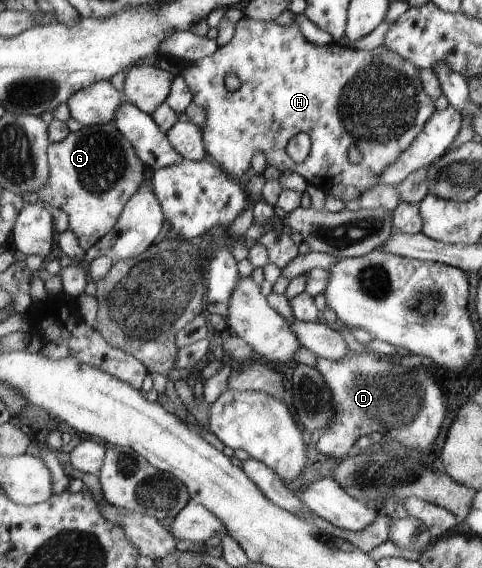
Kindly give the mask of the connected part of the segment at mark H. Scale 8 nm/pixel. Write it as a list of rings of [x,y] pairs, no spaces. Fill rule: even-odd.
[[[246,16],[236,24],[233,38],[227,45],[219,46],[215,54],[209,55],[199,63],[184,66],[180,74],[185,79],[189,91],[191,91],[192,103],[201,105],[203,109],[207,109],[207,121],[203,123],[203,127],[201,128],[206,141],[207,157],[216,162],[223,171],[229,173],[233,178],[241,178],[247,173],[250,166],[253,166],[254,156],[259,154],[259,151],[263,151],[265,159],[267,159],[267,165],[271,165],[271,167],[275,167],[275,169],[279,169],[281,172],[294,171],[295,173],[299,173],[307,181],[308,185],[316,186],[325,193],[335,185],[351,185],[361,189],[362,193],[370,191],[375,185],[379,185],[379,177],[383,177],[383,173],[387,171],[387,167],[394,166],[399,161],[399,158],[410,149],[411,143],[424,132],[427,122],[436,114],[436,108],[434,100],[426,92],[426,89],[423,88],[421,75],[422,72],[410,60],[402,59],[401,56],[389,51],[387,47],[383,47],[383,44],[373,50],[357,50],[334,42],[329,46],[319,46],[306,40],[306,37],[297,28],[297,25],[277,25],[274,21],[253,20]],[[231,71],[241,81],[241,87],[235,89],[235,91],[227,89],[227,85],[225,85],[225,76],[229,75]],[[301,132],[306,133],[311,138],[311,151],[303,163],[295,163],[287,155],[286,145]],[[351,147],[357,148],[362,155],[362,159],[358,164],[352,164],[349,161]]]

